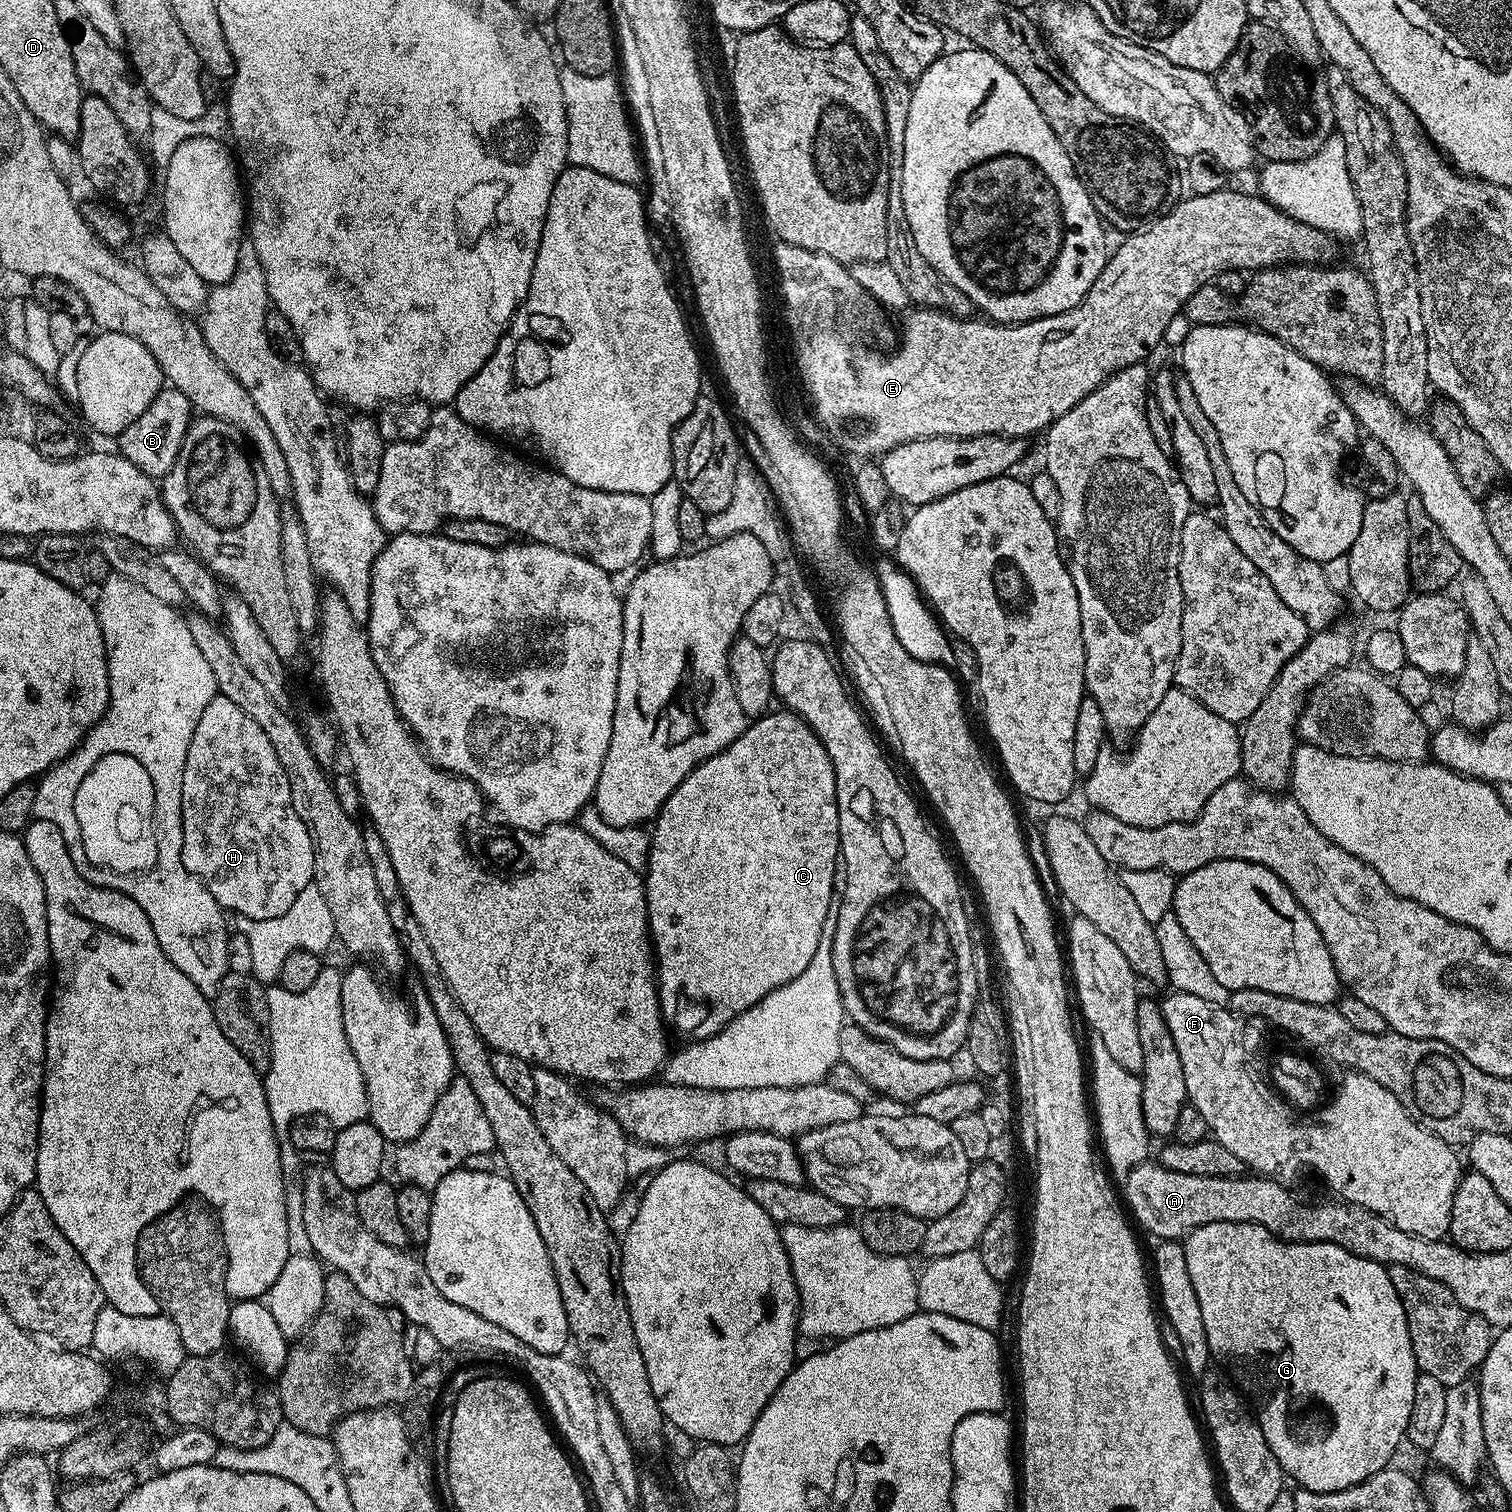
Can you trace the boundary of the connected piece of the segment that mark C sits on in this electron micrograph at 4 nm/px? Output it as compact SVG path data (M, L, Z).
M772 710L753 719L743 734L730 742L730 746L723 748L717 756L701 762L676 787L674 794L666 798L660 813L654 817L651 825L653 828L650 828L652 849L643 878L648 903L648 931L654 949L660 994L660 1014L688 1042L699 1042L716 1036L735 1016L750 1010L750 1006L766 998L766 994L802 974L802 970L806 970L810 964L810 958L814 958L818 938L822 938L822 922L826 922L826 910L830 910L834 903L834 893L838 888L838 861L841 859L840 815L836 801L834 766L830 762L830 754L826 754L826 746L822 746L818 734L814 734L808 723L797 712L779 711Z

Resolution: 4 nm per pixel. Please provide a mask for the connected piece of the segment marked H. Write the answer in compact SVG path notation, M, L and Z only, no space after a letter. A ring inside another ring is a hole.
M217 694L199 718L184 765L188 767L188 774L183 774L186 782L182 782L180 792L194 792L198 786L208 788L208 784L204 784L210 778L208 774L220 774L222 790L226 790L230 796L228 814L222 814L222 822L218 822L216 818L202 818L200 814L194 814L196 810L190 810L192 806L188 804L188 814L181 818L183 838L180 842L186 845L186 856L192 856L190 866L200 870L204 864L204 874L216 876L216 880L220 880L216 882L220 886L212 886L211 894L225 911L232 910L231 913L235 915L258 921L281 917L294 904L298 894L311 885L315 879L315 866L308 827L294 810L290 782L282 762L278 761L278 754L275 753L270 738L266 737L258 722L250 718L237 703ZM216 760L222 760L222 766L218 766L222 770L208 772Z

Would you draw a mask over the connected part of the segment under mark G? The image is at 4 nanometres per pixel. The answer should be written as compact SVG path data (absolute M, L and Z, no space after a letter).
M1210 1222L1206 1226L1198 1226L1188 1233L1183 1241L1185 1250L1186 1268L1189 1270L1190 1282L1198 1296L1199 1309L1202 1310L1203 1325L1206 1330L1206 1342L1209 1344L1209 1350L1213 1357L1216 1356L1229 1368L1231 1379L1238 1385L1239 1391L1254 1405L1254 1415L1258 1419L1261 1426L1262 1434L1265 1435L1266 1444L1272 1451L1274 1458L1281 1464L1283 1475L1290 1481L1297 1480L1295 1483L1306 1490L1314 1490L1315 1492L1337 1492L1338 1490L1346 1490L1358 1486L1366 1478L1370 1478L1374 1474L1378 1474L1383 1468L1389 1467L1393 1463L1392 1455L1396 1452L1400 1440L1405 1439L1408 1423L1410 1422L1410 1410L1414 1410L1414 1382L1418 1375L1414 1350L1411 1348L1410 1330L1407 1328L1406 1310L1403 1308L1402 1298L1398 1296L1397 1290L1391 1282L1388 1268L1383 1264L1374 1262L1370 1258L1362 1258L1358 1254L1354 1254L1350 1250L1346 1250L1342 1246L1334 1246L1333 1244L1294 1244L1287 1240L1282 1240L1275 1236L1268 1228L1263 1228L1260 1224L1239 1224L1238 1222Z

